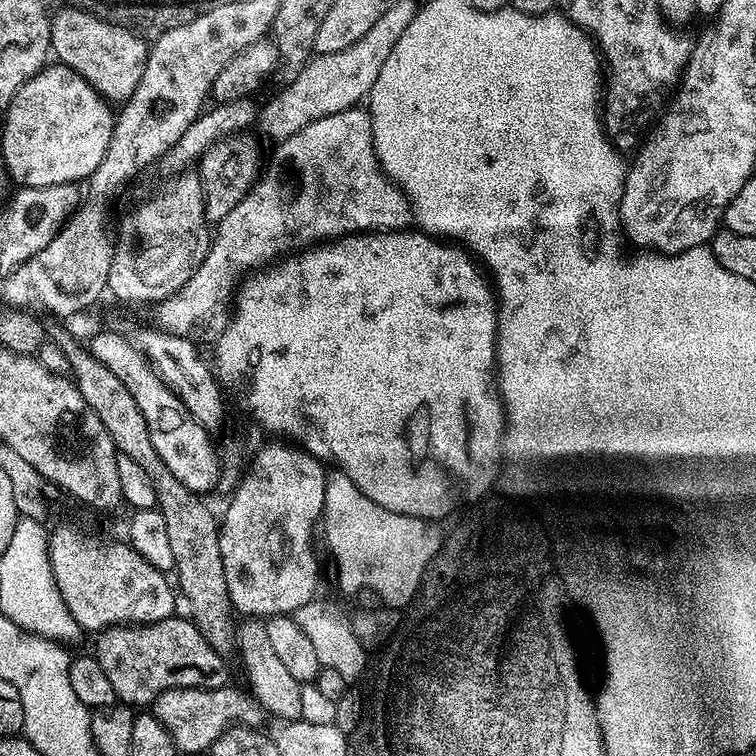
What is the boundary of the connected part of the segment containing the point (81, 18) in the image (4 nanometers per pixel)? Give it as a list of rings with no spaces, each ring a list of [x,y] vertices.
[[[64,8],[60,13],[51,17],[52,46],[51,51],[59,63],[74,70],[82,78],[86,78],[96,92],[99,92],[109,102],[123,102],[134,94],[134,86],[138,86],[138,78],[142,78],[142,70],[148,61],[149,45],[145,37],[136,35],[129,28],[111,24],[103,20],[95,11],[83,12],[80,8]]]

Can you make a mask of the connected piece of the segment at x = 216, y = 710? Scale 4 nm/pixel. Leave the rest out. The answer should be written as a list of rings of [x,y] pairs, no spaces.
[[[225,686],[223,688],[171,688],[156,696],[150,704],[152,715],[168,731],[177,753],[204,752],[211,749],[214,738],[227,728],[243,726],[248,730],[261,727],[266,716],[260,701],[247,691]]]

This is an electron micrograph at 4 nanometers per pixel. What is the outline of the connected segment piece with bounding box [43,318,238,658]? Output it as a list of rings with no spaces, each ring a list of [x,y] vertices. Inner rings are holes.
[[[48,318],[43,321],[44,335],[50,341],[55,351],[66,356],[69,363],[68,372],[74,381],[76,389],[86,398],[86,406],[98,414],[102,426],[110,434],[117,453],[134,458],[142,470],[146,470],[150,478],[150,486],[154,486],[156,503],[162,517],[166,520],[167,537],[170,538],[173,555],[174,580],[178,592],[188,599],[190,619],[196,629],[206,638],[206,642],[221,658],[227,657],[227,652],[237,647],[238,620],[234,615],[232,599],[226,590],[226,576],[222,570],[222,554],[220,553],[220,526],[218,516],[203,504],[201,497],[195,492],[186,490],[174,474],[158,458],[158,450],[154,450],[154,442],[150,442],[150,430],[146,426],[146,418],[142,418],[142,410],[138,410],[138,402],[134,402],[134,394],[122,386],[119,378],[114,378],[113,372],[87,347],[84,348],[72,337],[65,321],[60,318]]]

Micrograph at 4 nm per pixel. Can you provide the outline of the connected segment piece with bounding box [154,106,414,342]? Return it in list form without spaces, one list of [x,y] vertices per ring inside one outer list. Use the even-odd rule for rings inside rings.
[[[363,107],[347,108],[338,114],[318,118],[318,122],[302,126],[298,134],[279,141],[275,148],[276,153],[267,157],[262,175],[249,192],[230,210],[230,214],[226,214],[215,225],[208,246],[208,257],[198,266],[198,270],[194,270],[190,282],[173,296],[167,296],[155,305],[154,324],[159,331],[185,336],[195,342],[215,341],[224,332],[230,305],[241,278],[249,270],[273,261],[278,252],[282,254],[287,250],[358,232],[404,230],[413,223],[412,205],[408,203],[408,197],[385,176],[376,158],[376,149],[372,146],[372,115]]]

